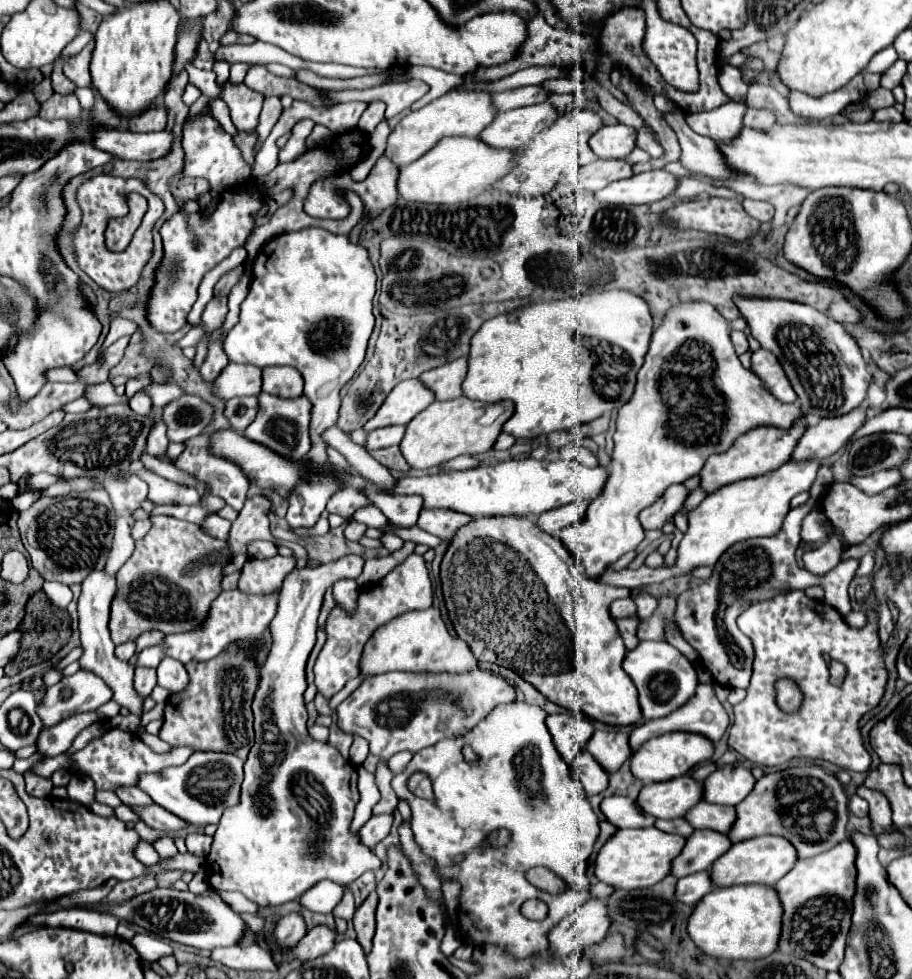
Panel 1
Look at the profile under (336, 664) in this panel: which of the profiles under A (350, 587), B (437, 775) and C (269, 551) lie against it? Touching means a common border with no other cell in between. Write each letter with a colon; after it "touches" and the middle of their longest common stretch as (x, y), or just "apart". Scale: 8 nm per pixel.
A: touches (356, 605)
B: apart
C: apart

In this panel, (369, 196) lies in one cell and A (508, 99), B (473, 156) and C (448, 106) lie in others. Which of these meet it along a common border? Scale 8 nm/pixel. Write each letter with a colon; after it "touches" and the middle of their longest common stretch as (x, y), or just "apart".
A: apart
B: touches (396, 182)
C: touches (392, 160)

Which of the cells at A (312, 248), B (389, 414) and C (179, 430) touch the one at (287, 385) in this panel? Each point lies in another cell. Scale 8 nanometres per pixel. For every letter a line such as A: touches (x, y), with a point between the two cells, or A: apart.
A: touches (292, 368)
B: apart
C: apart

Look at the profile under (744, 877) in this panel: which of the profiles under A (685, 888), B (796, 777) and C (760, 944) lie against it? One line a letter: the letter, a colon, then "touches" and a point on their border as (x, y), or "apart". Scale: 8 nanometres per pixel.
A: touches (711, 878)
B: touches (774, 834)
C: touches (743, 884)

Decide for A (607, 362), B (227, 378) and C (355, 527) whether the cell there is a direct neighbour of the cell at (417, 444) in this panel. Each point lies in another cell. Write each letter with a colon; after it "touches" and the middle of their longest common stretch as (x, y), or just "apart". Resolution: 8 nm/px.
A: touches (512, 415)
B: apart
C: apart

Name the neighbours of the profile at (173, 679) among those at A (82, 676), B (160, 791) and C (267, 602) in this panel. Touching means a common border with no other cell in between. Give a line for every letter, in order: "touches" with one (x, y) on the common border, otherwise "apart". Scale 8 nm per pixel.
A: apart
B: apart
C: touches (170, 658)

